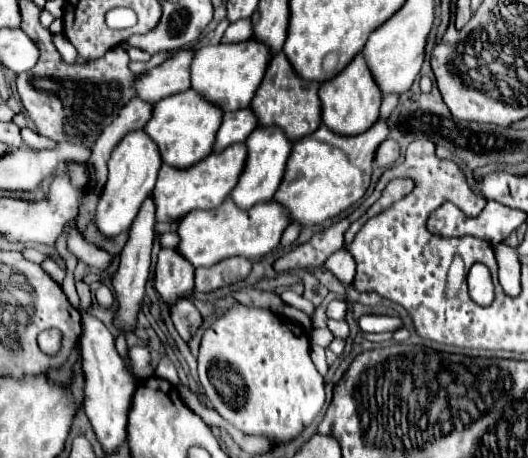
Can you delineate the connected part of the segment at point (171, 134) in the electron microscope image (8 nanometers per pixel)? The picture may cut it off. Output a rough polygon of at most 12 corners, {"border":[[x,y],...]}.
{"border":[[195,89],[161,99],[145,131],[163,163],[213,151],[223,111]]}

